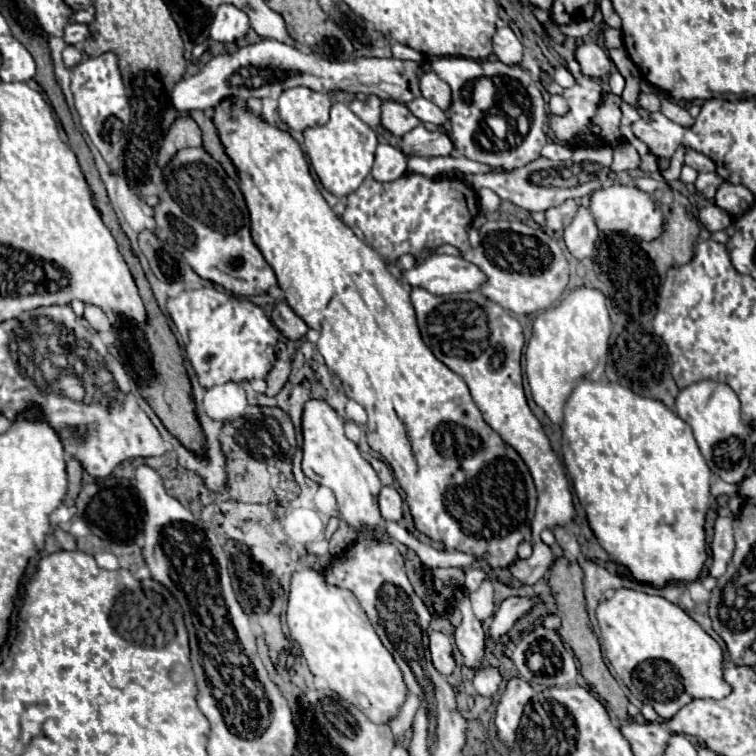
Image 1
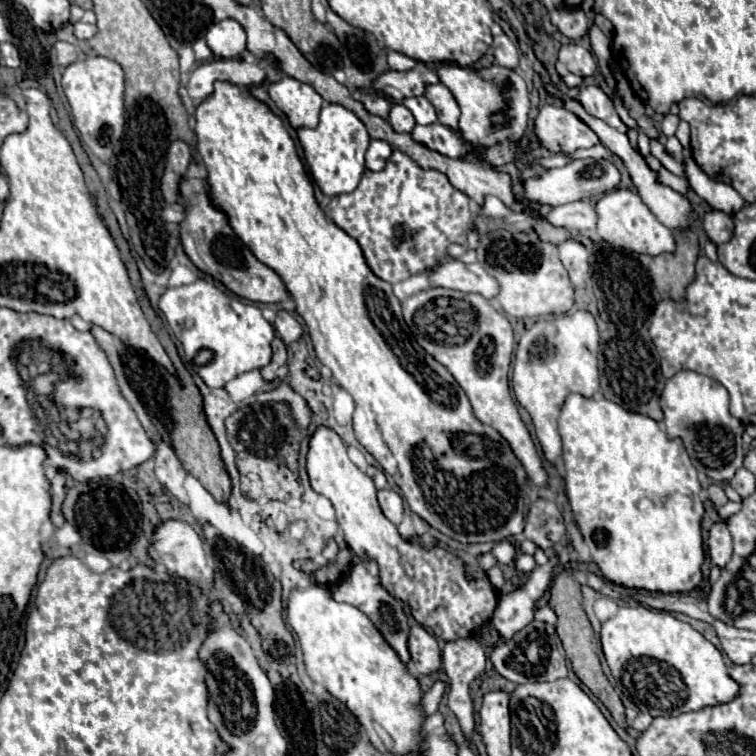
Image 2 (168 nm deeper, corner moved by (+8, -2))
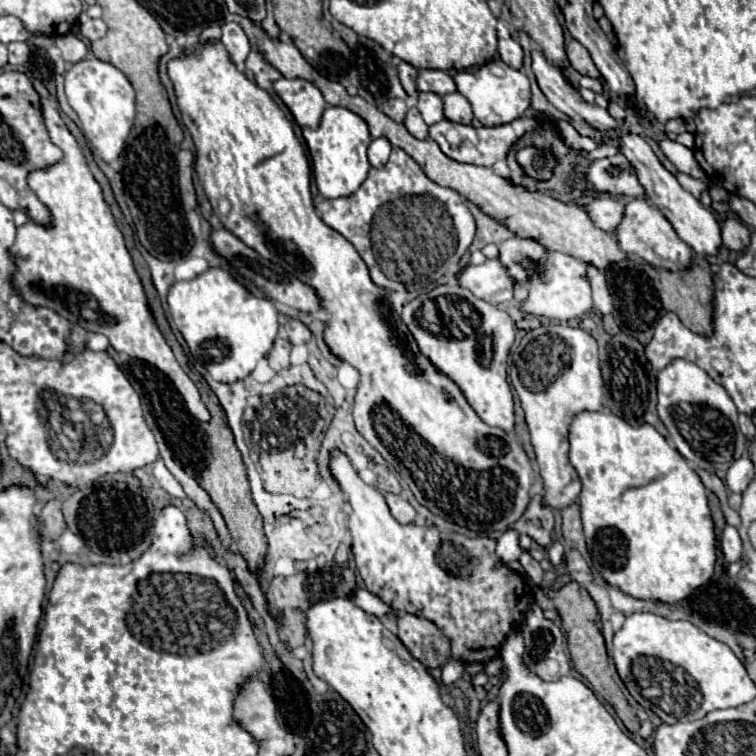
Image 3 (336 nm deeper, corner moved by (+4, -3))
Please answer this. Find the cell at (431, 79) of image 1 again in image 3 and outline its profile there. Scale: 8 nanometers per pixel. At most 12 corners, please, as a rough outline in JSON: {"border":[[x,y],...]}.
{"border":[[460,92],[442,96],[444,118],[472,124],[472,106]]}

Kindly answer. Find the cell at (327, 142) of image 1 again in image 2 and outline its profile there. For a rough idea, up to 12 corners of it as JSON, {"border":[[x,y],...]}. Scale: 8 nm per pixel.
{"border":[[326,103],[316,129],[298,129],[312,177],[328,197],[352,193],[370,135]]}

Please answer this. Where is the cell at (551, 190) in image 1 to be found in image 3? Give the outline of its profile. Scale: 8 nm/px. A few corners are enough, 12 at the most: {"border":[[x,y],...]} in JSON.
{"border":[[622,154],[594,160],[584,180],[592,192],[642,196]]}

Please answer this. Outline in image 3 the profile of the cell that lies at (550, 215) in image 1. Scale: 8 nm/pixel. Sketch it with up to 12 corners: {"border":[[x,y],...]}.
{"border":[[600,196],[584,206],[590,220],[612,234],[624,204]]}

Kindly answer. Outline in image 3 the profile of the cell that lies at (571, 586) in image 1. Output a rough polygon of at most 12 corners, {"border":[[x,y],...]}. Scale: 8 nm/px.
{"border":[[578,582],[552,600],[574,668],[632,734],[636,714],[608,672],[594,600]]}

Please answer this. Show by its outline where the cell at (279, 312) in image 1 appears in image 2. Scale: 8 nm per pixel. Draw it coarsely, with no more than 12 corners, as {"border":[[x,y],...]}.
{"border":[[284,309],[276,313],[274,327],[286,345],[298,341],[302,325]]}

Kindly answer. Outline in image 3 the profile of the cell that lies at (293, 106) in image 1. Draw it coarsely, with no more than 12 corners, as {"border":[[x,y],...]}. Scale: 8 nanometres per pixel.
{"border":[[280,78],[274,90],[298,126],[318,128],[326,102],[312,82]]}

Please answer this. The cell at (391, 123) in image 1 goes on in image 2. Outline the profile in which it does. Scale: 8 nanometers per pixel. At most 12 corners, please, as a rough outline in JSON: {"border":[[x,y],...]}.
{"border":[[402,103],[392,105],[388,123],[398,133],[410,133],[416,125]]}

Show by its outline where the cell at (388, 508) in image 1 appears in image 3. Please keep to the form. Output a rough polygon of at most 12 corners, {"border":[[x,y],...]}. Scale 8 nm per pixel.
{"border":[[386,494],[400,524],[414,522],[414,510],[400,494]]}

